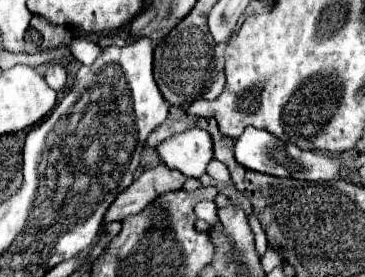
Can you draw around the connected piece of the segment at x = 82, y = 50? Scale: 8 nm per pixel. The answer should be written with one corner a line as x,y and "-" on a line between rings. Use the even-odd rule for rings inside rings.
74,38
72,42
54,46
52,50
56,50
56,48
68,48
72,52
72,56
76,60
80,60
82,64
92,64
94,58
98,58
98,54
100,54
100,46
90,42
90,40
86,40
86,38

